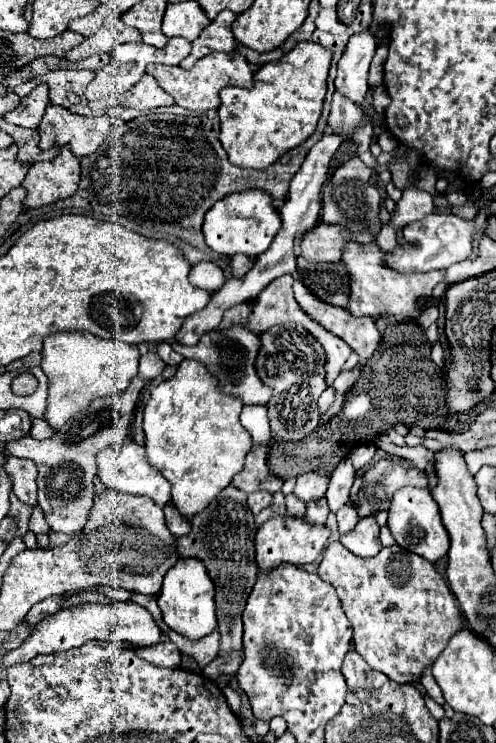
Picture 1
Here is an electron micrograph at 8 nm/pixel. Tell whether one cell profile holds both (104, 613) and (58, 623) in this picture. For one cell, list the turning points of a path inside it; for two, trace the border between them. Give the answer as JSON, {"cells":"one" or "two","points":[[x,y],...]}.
{"cells":"one","points":[[81,627]]}

